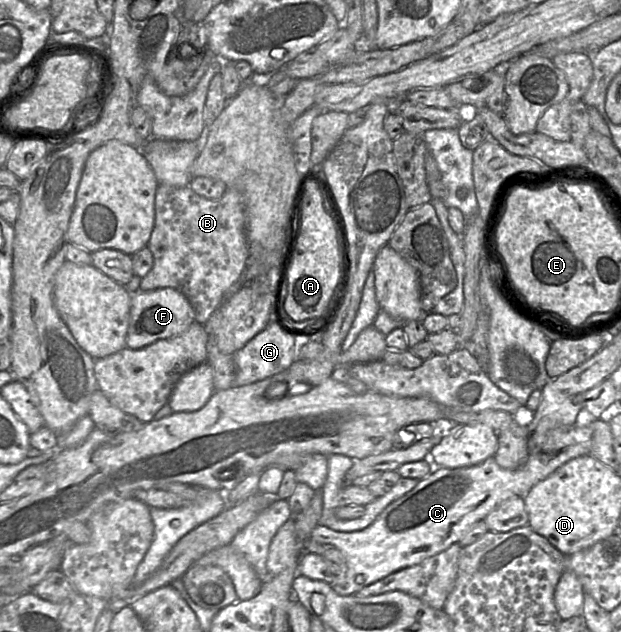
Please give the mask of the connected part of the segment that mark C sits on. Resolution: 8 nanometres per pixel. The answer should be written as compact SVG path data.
M579 413L577 415L577 420L575 425L573 426L566 426L566 427L558 427L551 430L548 430L545 434L535 434L531 435L528 438L528 460L527 462L520 468L515 470L509 470L504 469L501 466L497 464L494 457L487 458L482 463L473 465L473 466L467 466L467 467L461 467L461 468L444 468L444 467L434 467L432 472L426 476L425 478L419 480L418 484L408 493L403 495L398 500L393 501L390 503L374 520L374 522L369 525L368 527L359 530L359 531L353 531L353 532L338 532L334 531L328 527L317 525L310 534L310 538L314 541L321 543L321 544L332 544L335 548L339 549L342 554L345 556L346 559L346 566L345 571L341 573L341 575L334 580L332 583L330 583L330 586L333 588L333 590L341 595L341 596L349 596L349 595L356 595L362 588L390 575L393 572L396 572L398 570L414 566L423 560L430 558L444 550L446 550L449 546L451 546L454 543L458 543L461 538L466 534L466 532L478 521L484 520L484 518L494 509L496 508L500 503L503 501L509 499L512 496L520 496L524 497L525 494L539 481L545 479L548 477L551 473L553 473L556 469L558 469L560 466L565 464L567 461L577 458L584 455L590 455L591 446L592 446L592 430L587 425L590 422L596 420L597 418L593 416L586 416L586 419L583 421L579 420Z

